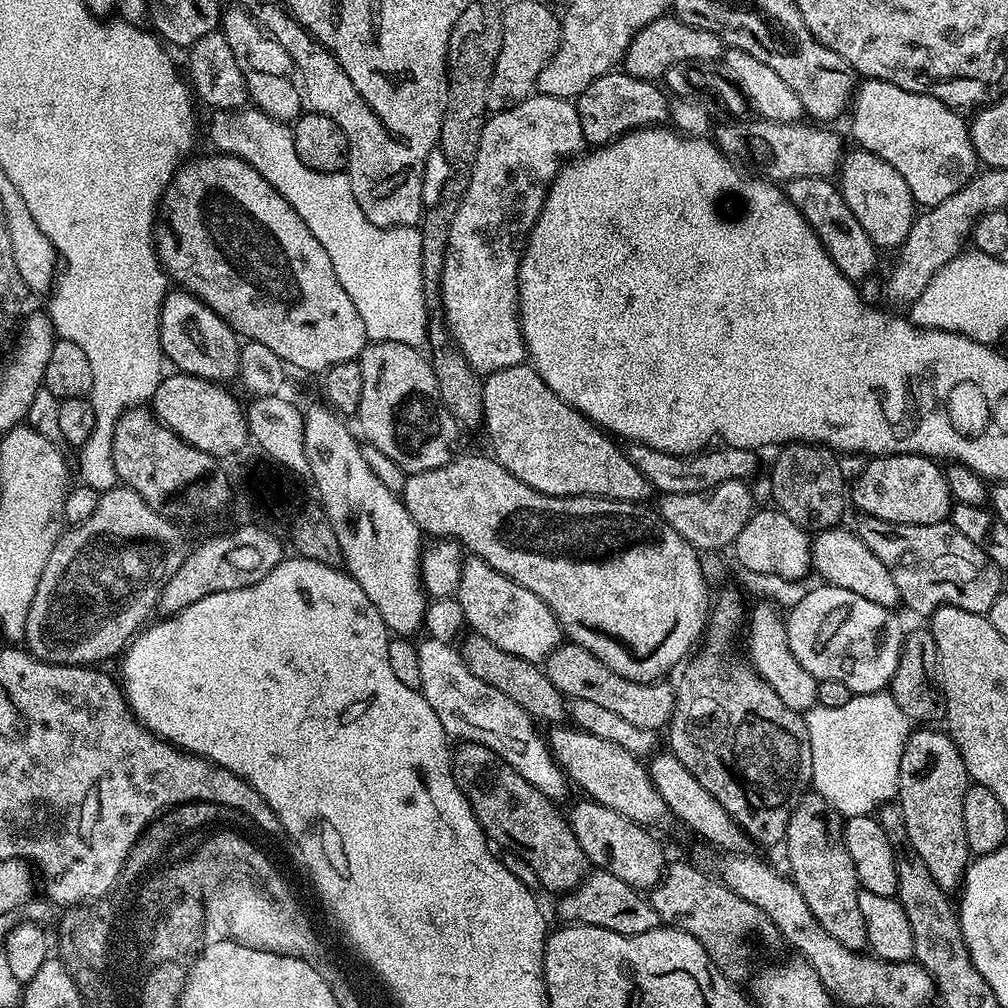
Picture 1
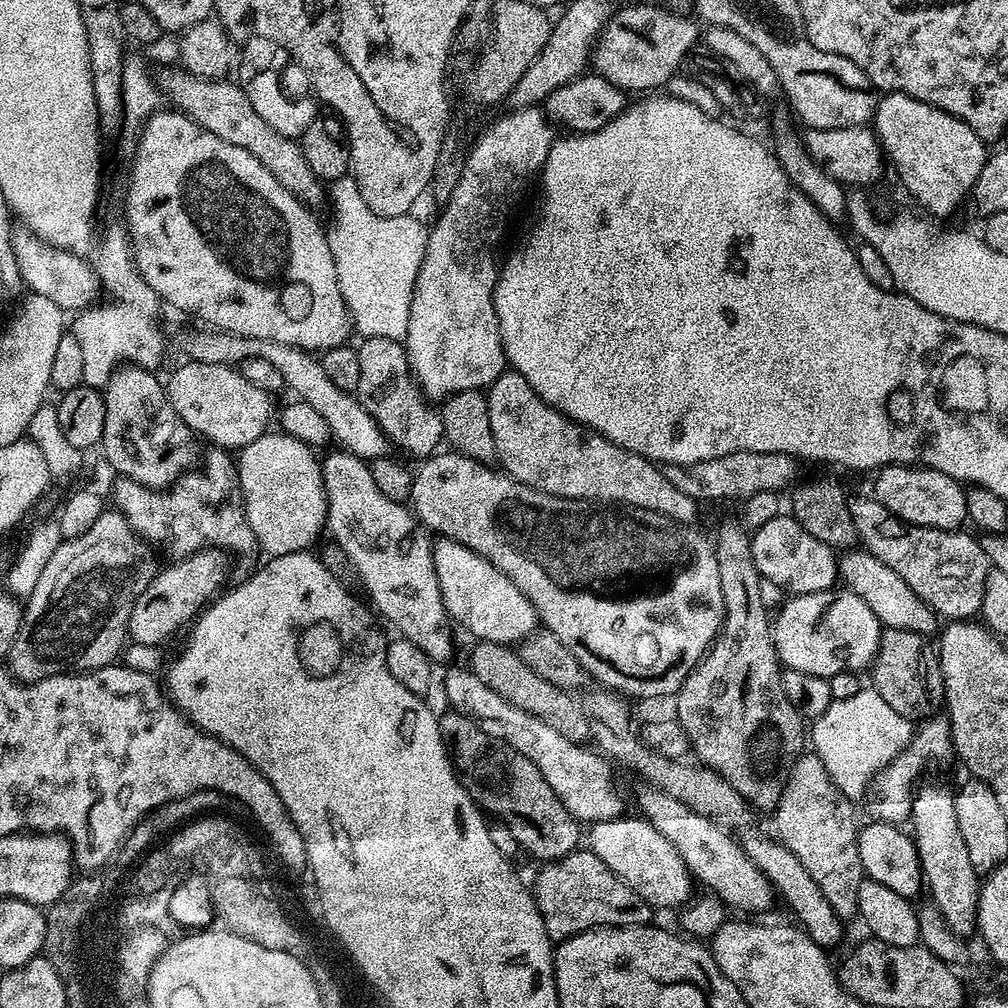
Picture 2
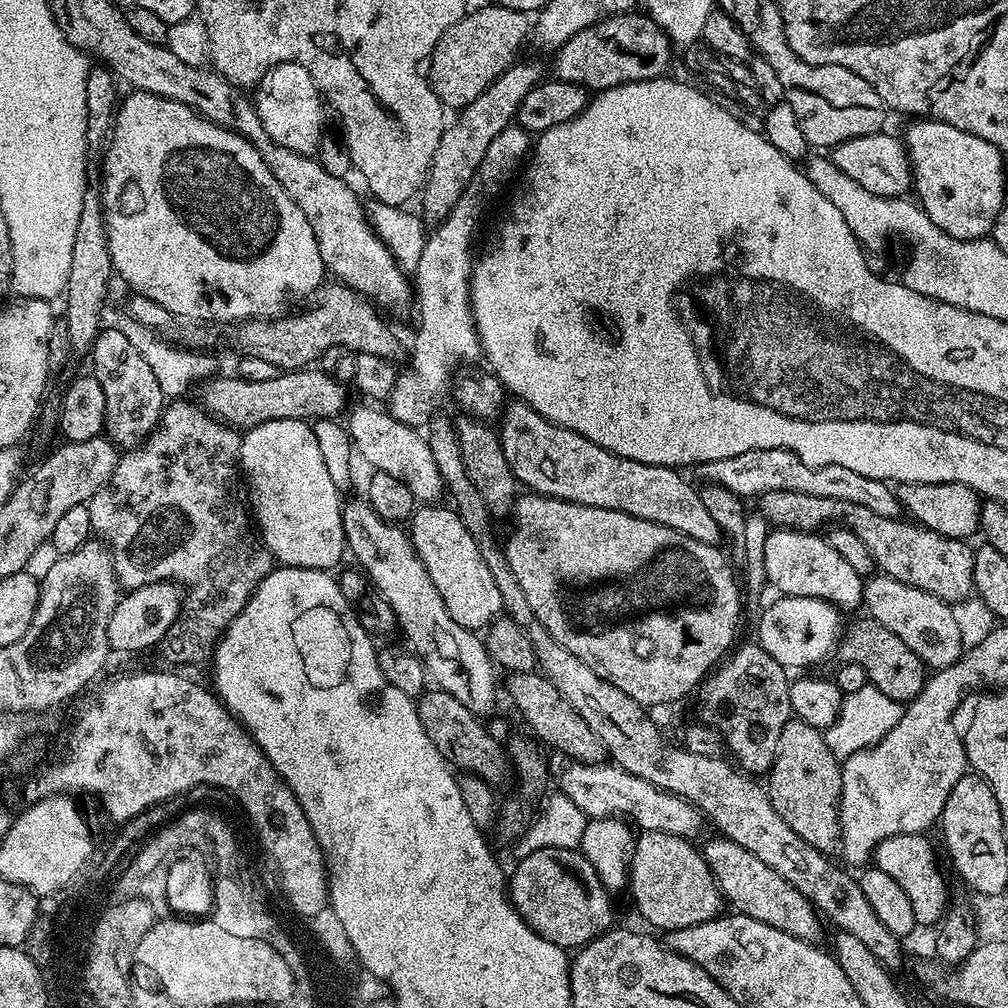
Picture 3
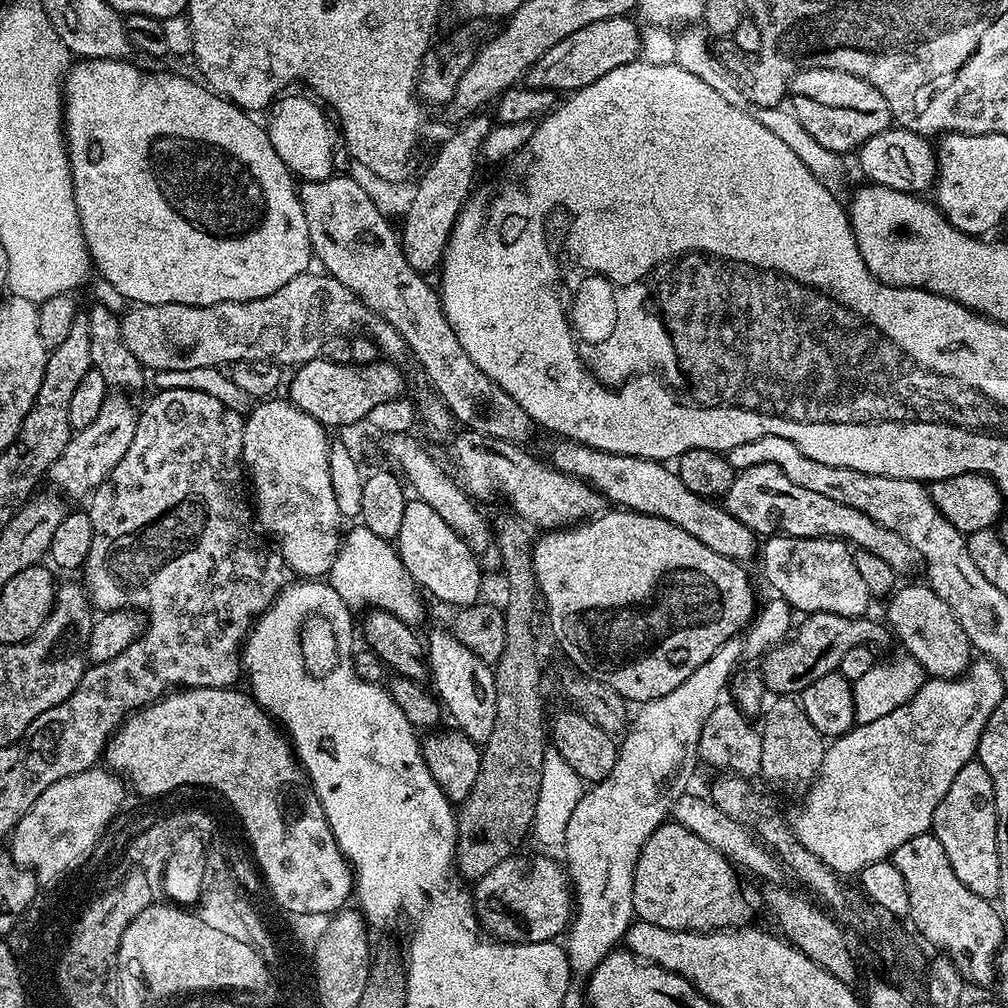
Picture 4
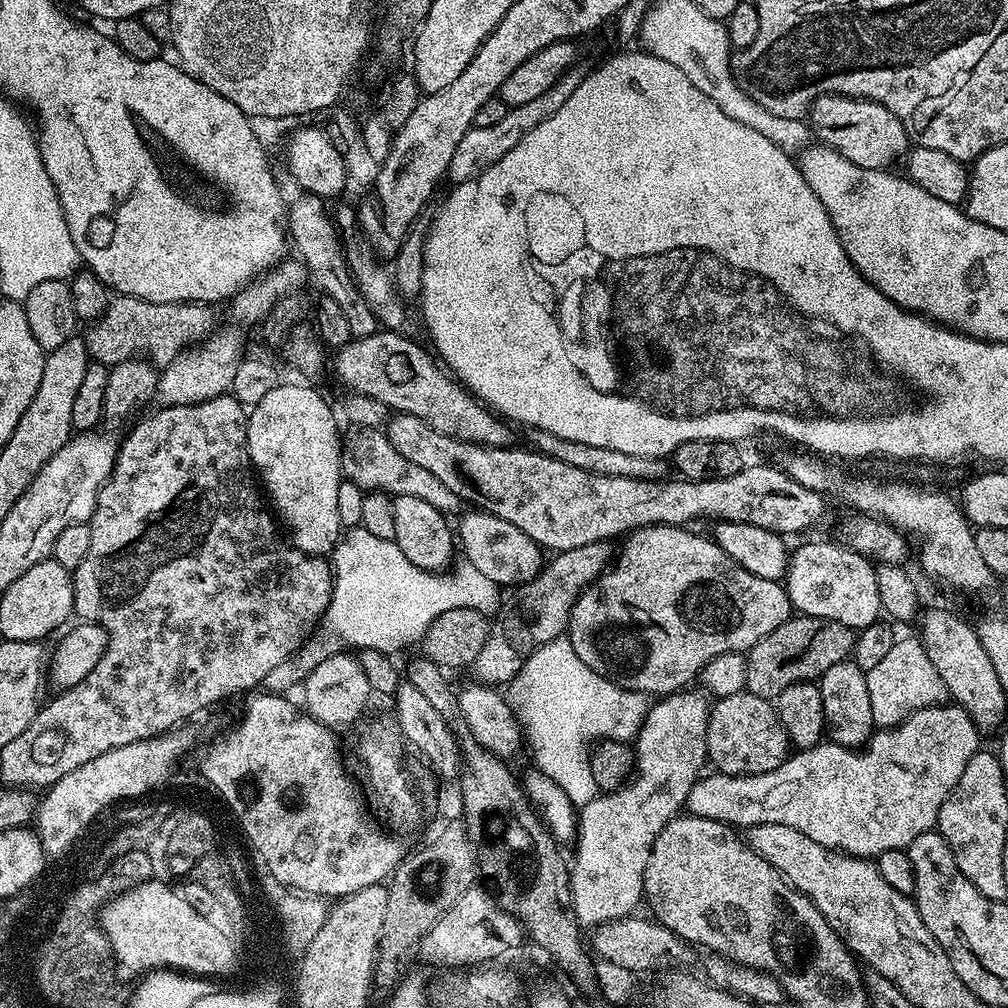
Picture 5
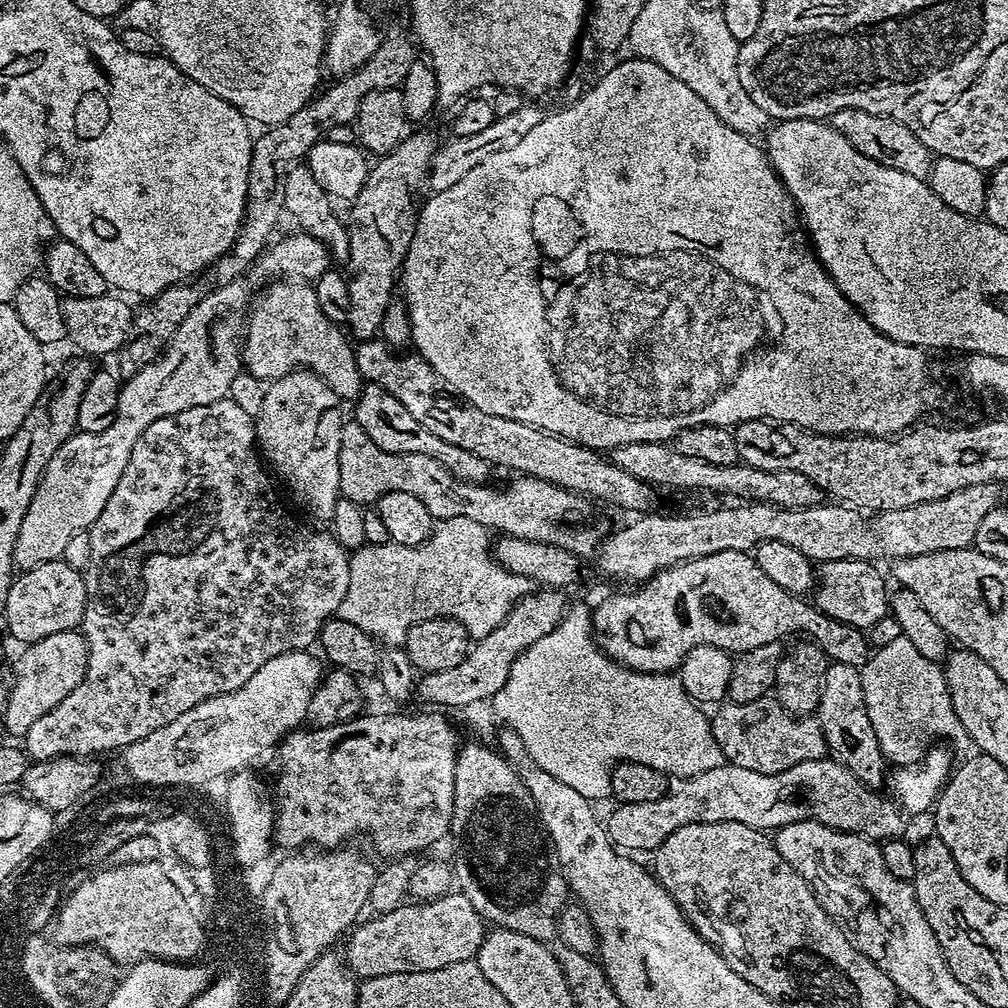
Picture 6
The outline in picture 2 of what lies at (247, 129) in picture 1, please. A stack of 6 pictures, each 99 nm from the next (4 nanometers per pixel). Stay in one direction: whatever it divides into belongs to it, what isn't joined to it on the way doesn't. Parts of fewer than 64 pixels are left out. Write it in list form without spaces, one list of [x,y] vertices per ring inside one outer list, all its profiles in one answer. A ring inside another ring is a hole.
[[[351,175],[343,176],[341,180],[335,181],[330,188],[330,204],[332,200],[332,225],[329,223],[326,228],[328,245],[330,246],[330,254],[334,258],[334,266],[338,274],[338,286],[340,293],[344,299],[344,305],[348,308],[348,315],[351,323],[364,336],[373,336],[376,340],[400,340],[403,341],[408,334],[408,323],[410,322],[410,302],[414,294],[414,286],[418,278],[418,270],[422,266],[422,258],[426,254],[426,246],[428,245],[429,229],[424,228],[424,224],[420,220],[415,220],[415,215],[407,216],[383,216],[382,214],[374,214],[374,210],[370,210],[370,206],[366,206],[366,198],[362,198],[362,190],[358,190],[358,182]]]

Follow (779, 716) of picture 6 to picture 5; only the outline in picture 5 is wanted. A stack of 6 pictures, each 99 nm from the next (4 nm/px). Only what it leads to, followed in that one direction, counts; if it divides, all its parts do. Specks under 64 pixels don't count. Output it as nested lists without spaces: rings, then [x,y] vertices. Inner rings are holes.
[[[747,690],[738,694],[721,696],[711,705],[708,713],[708,760],[716,772],[725,772],[727,776],[753,776],[766,774],[788,759],[790,755],[790,741],[780,719],[776,716],[773,701],[763,700]]]

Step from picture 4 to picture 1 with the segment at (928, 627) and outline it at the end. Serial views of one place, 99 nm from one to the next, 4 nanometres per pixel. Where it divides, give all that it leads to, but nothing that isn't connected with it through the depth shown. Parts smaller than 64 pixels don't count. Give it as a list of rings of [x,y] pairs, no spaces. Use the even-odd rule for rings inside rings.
[[[844,527],[825,528],[811,537],[812,567],[815,575],[820,575],[820,580],[825,585],[842,587],[859,597],[868,598],[870,602],[880,603],[884,608],[895,609],[901,603],[901,598],[898,586],[894,586],[894,578],[890,578],[890,570],[882,566],[874,550],[870,550],[870,546],[866,546],[866,542],[862,542],[862,538],[851,527]]]

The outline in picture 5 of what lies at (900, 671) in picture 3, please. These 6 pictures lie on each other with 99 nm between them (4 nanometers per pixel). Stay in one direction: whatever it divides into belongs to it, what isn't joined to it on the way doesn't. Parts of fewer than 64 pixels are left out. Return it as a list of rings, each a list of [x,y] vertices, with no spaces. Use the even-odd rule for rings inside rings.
[[[793,615],[778,630],[770,630],[746,653],[745,689],[763,700],[775,701],[776,697],[798,682],[816,682],[830,666],[849,659],[856,641],[856,632],[842,626],[842,622],[830,622],[813,616]]]

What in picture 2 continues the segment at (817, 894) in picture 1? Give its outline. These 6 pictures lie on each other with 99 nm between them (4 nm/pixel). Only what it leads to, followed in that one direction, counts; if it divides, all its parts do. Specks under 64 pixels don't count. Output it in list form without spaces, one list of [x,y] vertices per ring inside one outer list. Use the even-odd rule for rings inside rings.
[[[801,754],[790,770],[774,809],[775,835],[780,843],[792,851],[802,866],[806,866],[807,873],[826,896],[826,902],[830,902],[834,914],[845,922],[857,915],[858,886],[862,886],[866,879],[856,845],[856,807],[840,793],[838,786],[834,786],[830,774],[826,774],[826,766],[822,766],[815,754]]]

